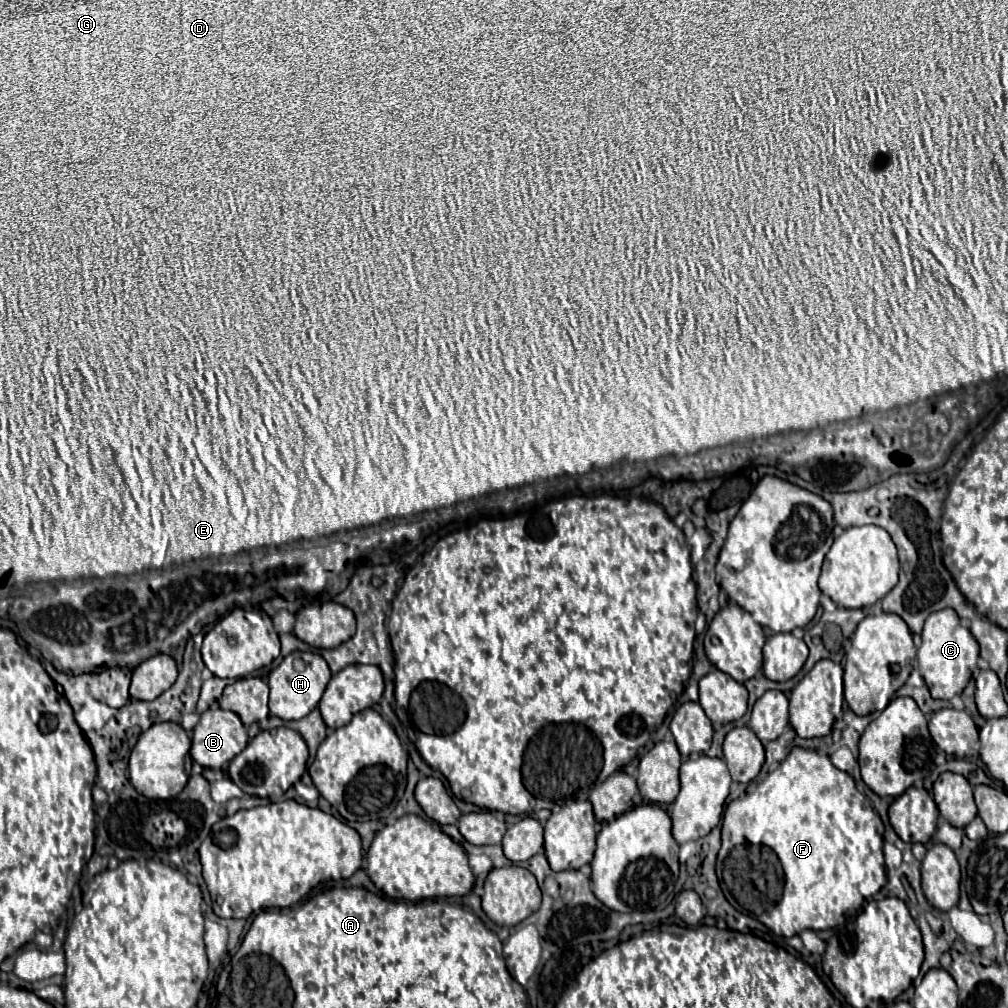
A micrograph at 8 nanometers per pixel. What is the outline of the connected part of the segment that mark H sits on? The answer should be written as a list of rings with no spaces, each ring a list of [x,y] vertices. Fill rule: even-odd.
[[[291,652],[283,662],[269,674],[269,710],[281,720],[301,720],[305,718],[321,700],[327,684],[331,680],[331,670],[323,656],[313,652]]]

